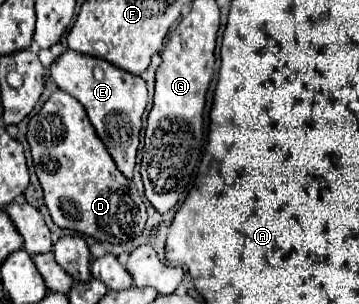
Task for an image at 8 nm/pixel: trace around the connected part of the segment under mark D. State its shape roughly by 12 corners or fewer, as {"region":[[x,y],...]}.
{"region":[[57,89],[27,143],[55,225],[141,235],[143,197],[75,97]]}

